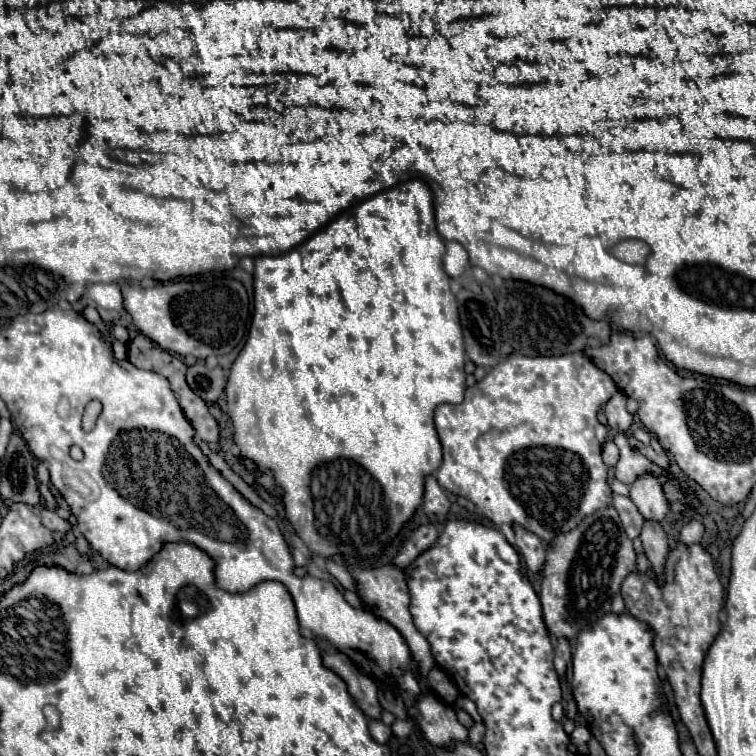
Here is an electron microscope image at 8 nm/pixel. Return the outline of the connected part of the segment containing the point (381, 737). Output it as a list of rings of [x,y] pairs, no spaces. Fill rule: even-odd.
[[[370,719],[368,721],[368,729],[370,729],[370,735],[376,743],[388,743],[388,739],[392,737],[392,731],[388,725],[384,725],[382,721],[378,719]]]

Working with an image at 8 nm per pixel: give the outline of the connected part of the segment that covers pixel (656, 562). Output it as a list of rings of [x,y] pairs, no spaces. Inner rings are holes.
[[[644,521],[640,541],[644,545],[644,553],[652,565],[652,571],[656,573],[656,579],[660,581],[660,569],[664,569],[664,557],[668,555],[668,539],[658,521]]]

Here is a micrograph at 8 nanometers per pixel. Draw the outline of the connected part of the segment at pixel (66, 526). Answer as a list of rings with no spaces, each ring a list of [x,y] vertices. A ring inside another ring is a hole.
[[[42,509],[42,525],[46,527],[46,529],[50,529],[50,531],[56,531],[56,533],[66,533],[66,531],[70,531],[72,529],[72,525],[68,523],[68,521],[64,521],[64,519],[60,519],[54,511],[48,511],[48,509]]]

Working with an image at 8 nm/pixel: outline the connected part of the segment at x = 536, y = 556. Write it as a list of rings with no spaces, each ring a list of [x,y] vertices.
[[[512,525],[512,529],[514,529],[514,535],[516,535],[516,547],[522,553],[528,569],[532,569],[532,571],[542,569],[544,557],[546,557],[544,541],[538,535],[534,535],[532,531],[528,531],[520,525]]]

